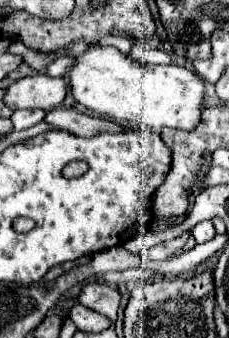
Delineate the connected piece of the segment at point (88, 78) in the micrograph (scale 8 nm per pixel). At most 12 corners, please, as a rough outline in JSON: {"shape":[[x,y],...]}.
{"shape":[[90,46],[76,102],[130,126],[192,130],[204,82]]}

